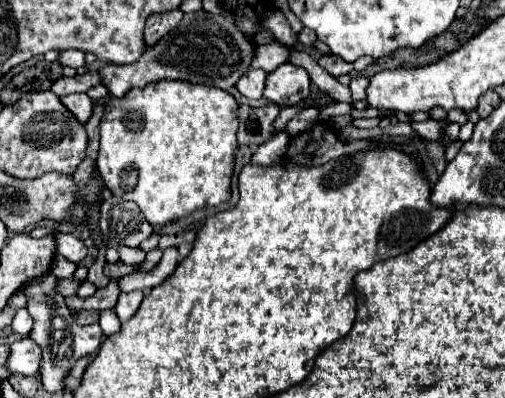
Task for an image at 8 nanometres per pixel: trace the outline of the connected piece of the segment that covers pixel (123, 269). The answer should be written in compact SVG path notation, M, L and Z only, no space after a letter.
M122 261L115 264L106 263L104 266L104 274L110 279L119 279L120 277L132 273L137 270L139 265L125 265Z

